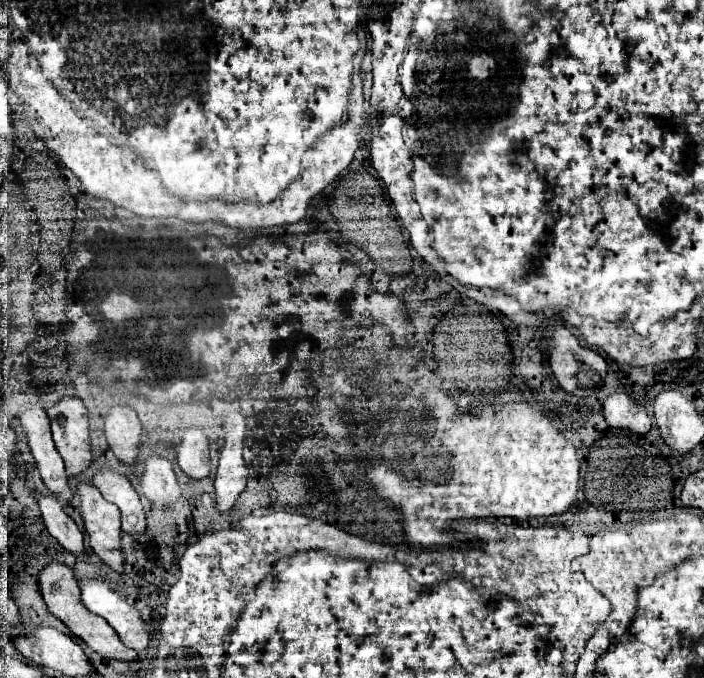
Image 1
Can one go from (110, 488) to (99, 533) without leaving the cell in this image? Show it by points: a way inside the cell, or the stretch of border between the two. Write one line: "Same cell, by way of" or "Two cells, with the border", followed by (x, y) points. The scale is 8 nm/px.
Two cells, with the border (92, 483), (104, 496), (104, 499), (118, 506), (121, 513), (121, 528), (123, 532)

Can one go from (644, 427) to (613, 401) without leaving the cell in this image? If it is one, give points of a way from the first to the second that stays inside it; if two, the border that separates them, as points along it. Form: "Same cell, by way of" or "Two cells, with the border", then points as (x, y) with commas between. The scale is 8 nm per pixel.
Same cell, by way of (630, 416)

